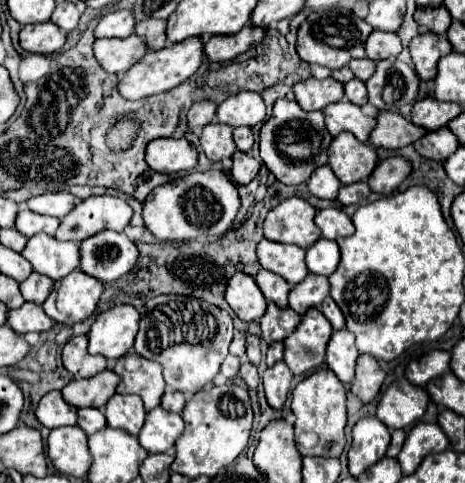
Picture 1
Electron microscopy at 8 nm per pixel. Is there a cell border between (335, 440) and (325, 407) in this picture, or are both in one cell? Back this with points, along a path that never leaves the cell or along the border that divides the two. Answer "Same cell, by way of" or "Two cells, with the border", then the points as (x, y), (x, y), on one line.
Same cell, by way of (321, 429)

